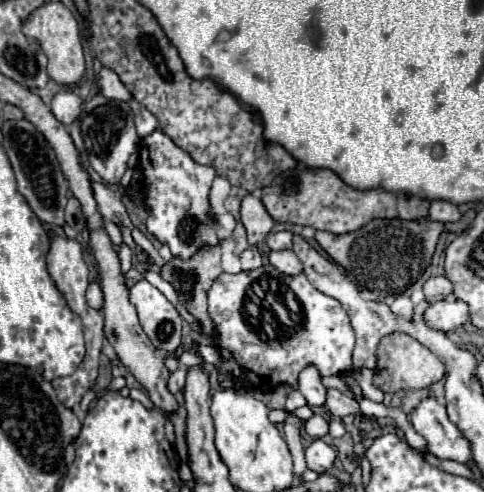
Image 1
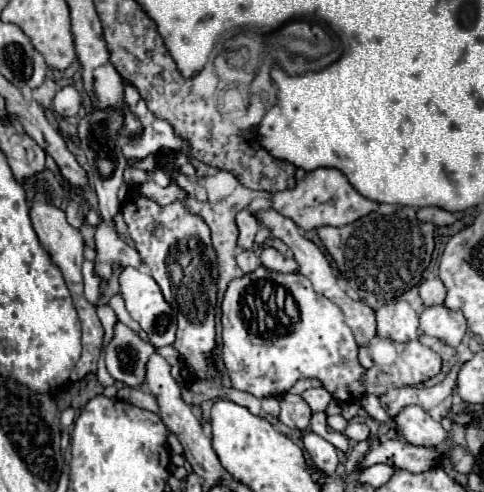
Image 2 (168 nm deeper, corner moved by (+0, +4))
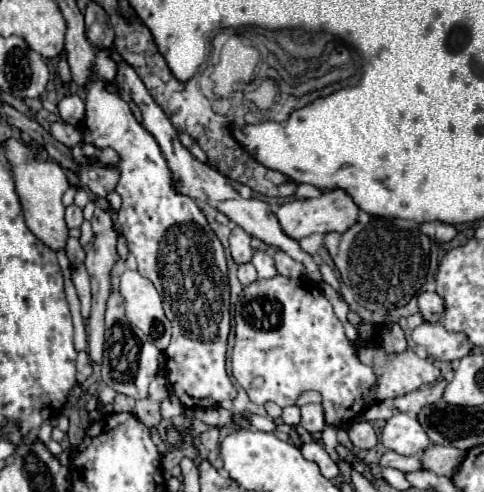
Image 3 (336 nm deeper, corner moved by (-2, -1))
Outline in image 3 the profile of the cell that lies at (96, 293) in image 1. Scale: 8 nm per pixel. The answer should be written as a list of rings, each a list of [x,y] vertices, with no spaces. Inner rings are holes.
[[[70,237],[70,239],[68,239],[68,247],[66,247],[66,255],[68,255],[68,259],[70,259],[72,265],[78,265],[78,263],[84,261],[84,255],[86,255],[86,253],[84,253],[80,241],[74,239],[74,237]]]

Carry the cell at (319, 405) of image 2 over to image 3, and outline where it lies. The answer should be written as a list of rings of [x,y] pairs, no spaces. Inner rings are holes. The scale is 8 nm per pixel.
[[[320,403],[304,405],[304,407],[300,407],[300,411],[302,411],[302,423],[300,423],[302,427],[306,427],[312,433],[324,429],[326,421],[324,421],[324,409]]]

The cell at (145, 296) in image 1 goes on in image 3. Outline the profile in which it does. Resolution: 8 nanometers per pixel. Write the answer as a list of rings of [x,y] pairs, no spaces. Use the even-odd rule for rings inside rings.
[[[124,271],[120,277],[120,295],[124,297],[126,317],[152,339],[152,343],[164,351],[170,343],[170,321],[164,315],[162,299],[150,279],[138,271]]]

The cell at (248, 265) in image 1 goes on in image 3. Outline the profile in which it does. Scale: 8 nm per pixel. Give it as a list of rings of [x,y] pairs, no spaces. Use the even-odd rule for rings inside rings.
[[[242,263],[242,265],[238,265],[238,279],[240,279],[242,285],[248,285],[248,283],[252,283],[252,281],[258,279],[256,269],[252,267],[252,263]]]

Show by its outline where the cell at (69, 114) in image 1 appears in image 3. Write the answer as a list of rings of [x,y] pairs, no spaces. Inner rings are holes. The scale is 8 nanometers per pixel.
[[[66,95],[58,103],[58,113],[64,123],[80,125],[84,121],[84,101],[78,95]]]

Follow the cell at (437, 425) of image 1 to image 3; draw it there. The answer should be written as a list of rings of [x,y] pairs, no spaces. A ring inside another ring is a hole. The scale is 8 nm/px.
[[[400,411],[386,421],[382,429],[382,443],[400,455],[418,455],[432,445],[418,419]]]

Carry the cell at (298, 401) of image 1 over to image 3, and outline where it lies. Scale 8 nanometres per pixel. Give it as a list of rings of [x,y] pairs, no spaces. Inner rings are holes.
[[[288,405],[288,407],[284,407],[282,421],[284,421],[286,425],[298,425],[298,423],[300,423],[300,409],[298,409],[296,405]]]

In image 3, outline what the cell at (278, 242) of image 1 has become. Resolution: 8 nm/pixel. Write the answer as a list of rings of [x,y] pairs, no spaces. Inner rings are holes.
[[[276,251],[274,255],[274,261],[276,261],[276,267],[278,267],[278,273],[284,275],[284,277],[290,277],[290,279],[298,279],[304,275],[304,267],[294,261],[288,253],[284,251]]]

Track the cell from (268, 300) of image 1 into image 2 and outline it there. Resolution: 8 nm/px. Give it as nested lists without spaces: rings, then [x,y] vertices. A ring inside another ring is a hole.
[[[260,266],[230,282],[222,300],[222,340],[222,360],[232,386],[256,398],[284,394],[298,380],[306,378],[316,378],[340,404],[360,400],[366,394],[366,386],[362,382],[366,368],[358,362],[358,344],[352,330],[344,324],[342,310],[338,310],[338,306],[334,306],[326,296],[318,294],[310,280],[300,272],[280,274]]]

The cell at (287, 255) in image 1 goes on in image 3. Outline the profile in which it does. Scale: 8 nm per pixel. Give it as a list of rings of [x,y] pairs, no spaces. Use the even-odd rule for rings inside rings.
[[[256,251],[254,257],[252,257],[252,263],[254,263],[256,271],[258,271],[258,279],[270,279],[270,277],[278,275],[274,259],[270,255],[266,255],[264,251]]]

